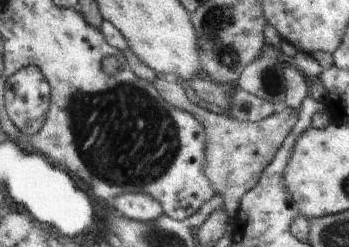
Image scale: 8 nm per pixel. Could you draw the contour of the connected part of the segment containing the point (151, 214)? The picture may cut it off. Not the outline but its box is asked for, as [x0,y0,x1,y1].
[111,192,164,221]

